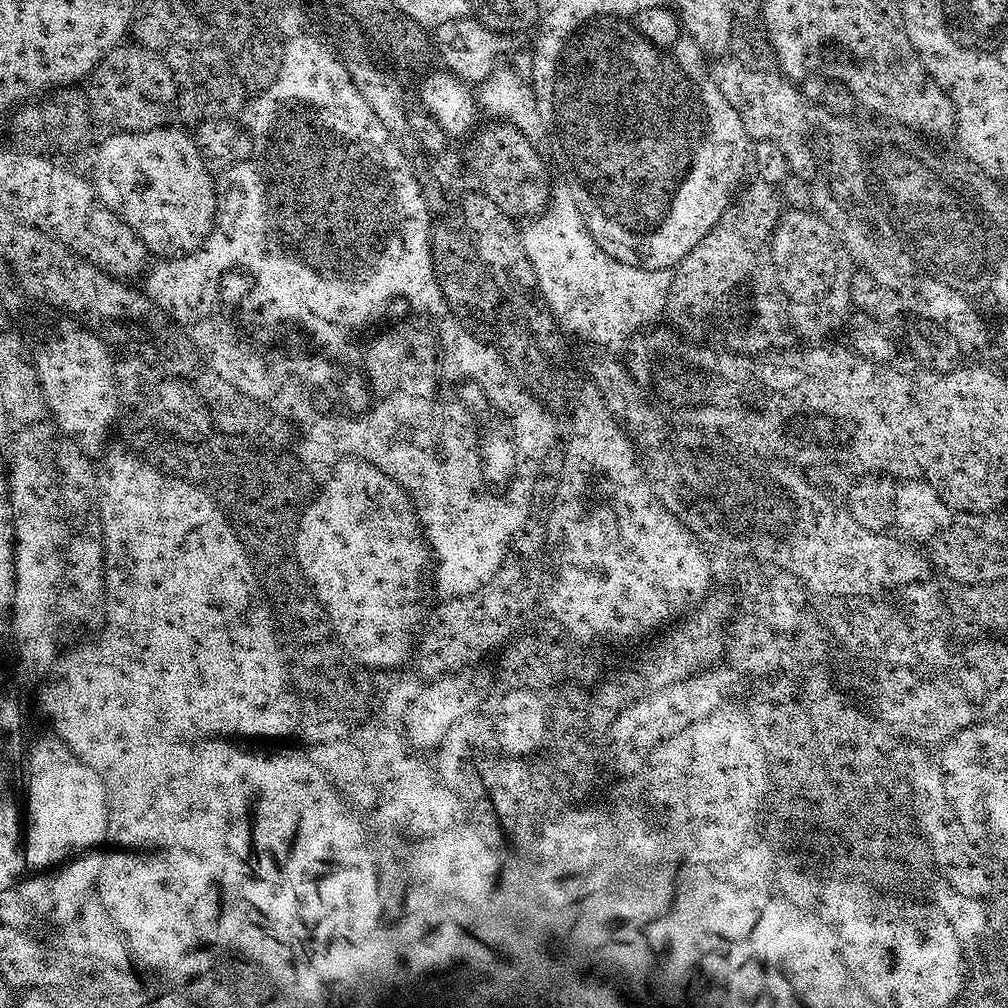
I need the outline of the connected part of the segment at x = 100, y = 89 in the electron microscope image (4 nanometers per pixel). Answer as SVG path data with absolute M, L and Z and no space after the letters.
M122 42L114 50L110 50L94 66L94 70L86 77L86 91L88 93L88 107L92 109L93 117L97 121L105 120L116 130L126 132L145 132L155 128L165 127L169 123L172 104L176 100L178 85L174 74L170 74L170 66L157 49L143 48L135 42Z

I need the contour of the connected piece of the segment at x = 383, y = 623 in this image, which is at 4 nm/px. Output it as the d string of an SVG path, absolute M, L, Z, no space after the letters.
M357 456L341 458L334 466L334 470L323 481L322 487L324 489L321 492L319 489L304 507L304 512L301 514L300 521L296 527L298 566L302 566L302 574L306 574L314 594L319 598L321 606L326 610L328 621L332 623L332 632L336 635L336 640L358 663L364 665L365 669L368 670L403 669L407 665L404 663L407 660L409 663L413 659L418 639L418 629L426 619L426 609L429 607L428 599L434 596L434 557L431 548L428 546L428 540L424 536L424 527L420 524L416 506L413 504L408 491L391 474L378 470L378 466L374 466Z

